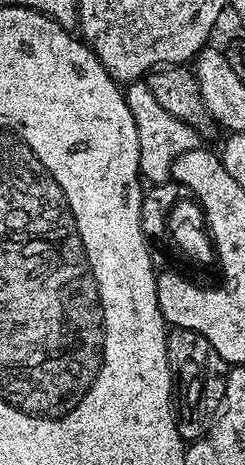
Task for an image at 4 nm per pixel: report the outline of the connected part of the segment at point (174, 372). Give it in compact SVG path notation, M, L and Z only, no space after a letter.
M171 327L166 333L166 357L170 363L170 374L176 385L176 419L178 432L183 441L199 440L214 423L218 415L222 399L226 393L226 374L228 365L216 350L212 350L212 342L204 338L204 334L196 334L196 330Z

